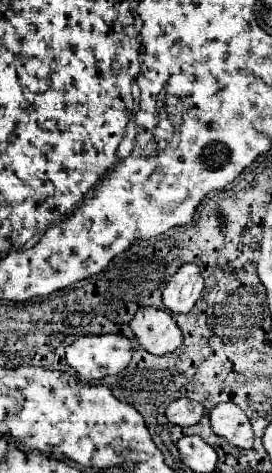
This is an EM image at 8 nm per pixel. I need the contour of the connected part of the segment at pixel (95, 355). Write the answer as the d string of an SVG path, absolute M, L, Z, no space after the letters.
M118 333L88 335L76 339L66 349L66 361L80 379L96 381L108 375L116 375L128 367L132 359L132 343Z

